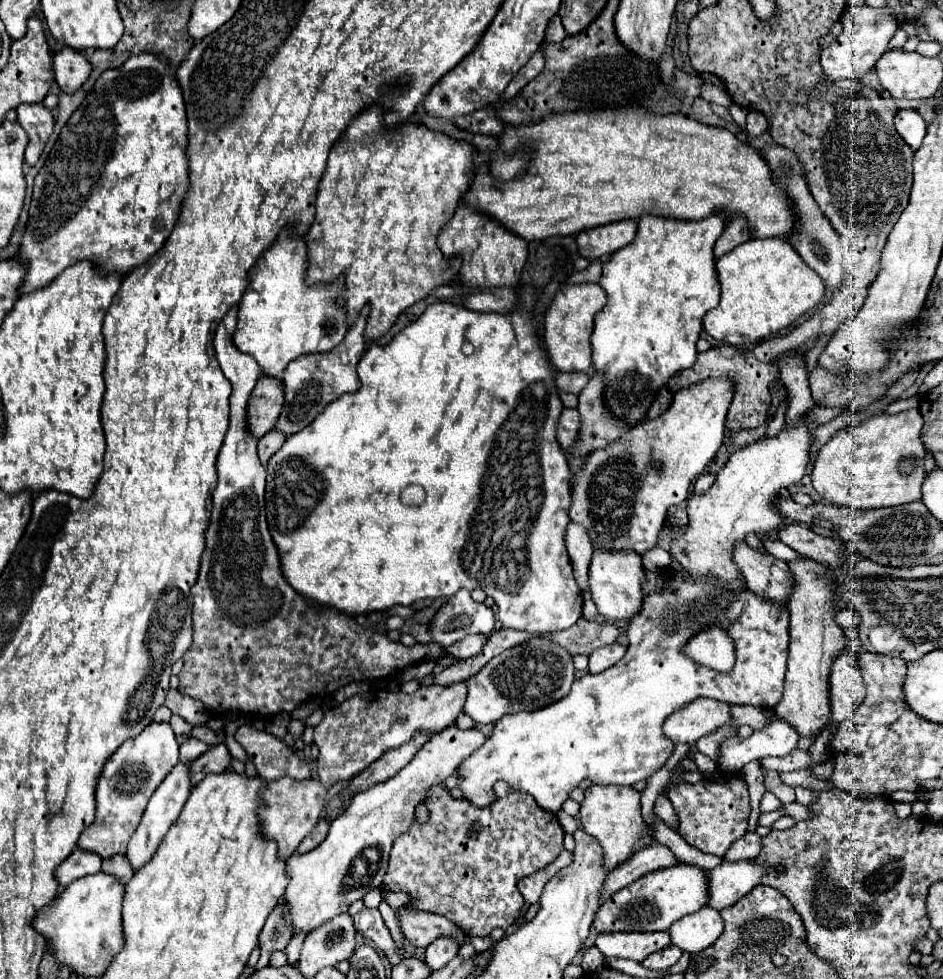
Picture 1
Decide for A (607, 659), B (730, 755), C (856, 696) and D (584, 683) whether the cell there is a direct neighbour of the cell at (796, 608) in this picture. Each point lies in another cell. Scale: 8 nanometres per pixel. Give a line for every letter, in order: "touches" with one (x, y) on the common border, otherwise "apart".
A: apart
B: touches (788, 723)
C: touches (827, 690)
D: touches (787, 659)

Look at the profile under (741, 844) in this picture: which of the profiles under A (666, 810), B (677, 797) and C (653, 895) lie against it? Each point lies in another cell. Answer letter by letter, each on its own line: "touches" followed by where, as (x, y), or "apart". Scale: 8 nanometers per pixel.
A: apart
B: touches (733, 842)
C: apart

